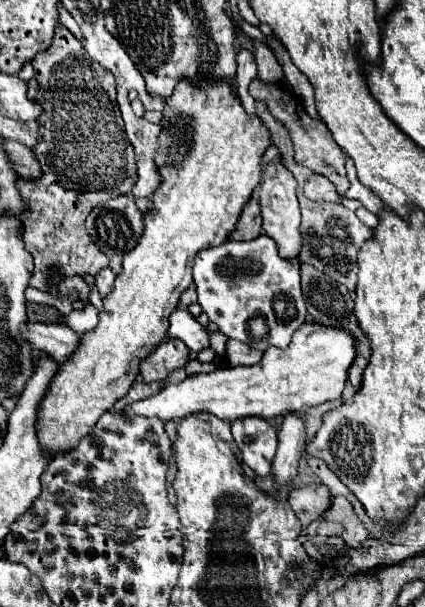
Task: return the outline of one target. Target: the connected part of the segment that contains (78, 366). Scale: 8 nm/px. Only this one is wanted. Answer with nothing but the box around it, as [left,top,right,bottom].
[38,82,270,456]

